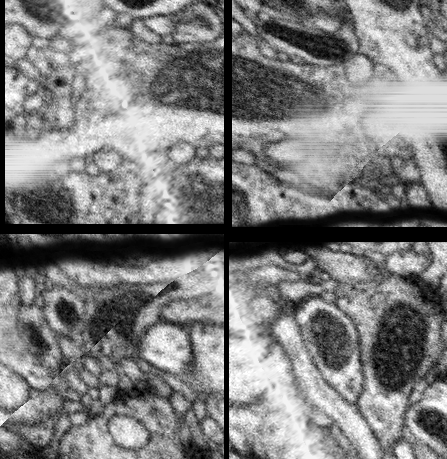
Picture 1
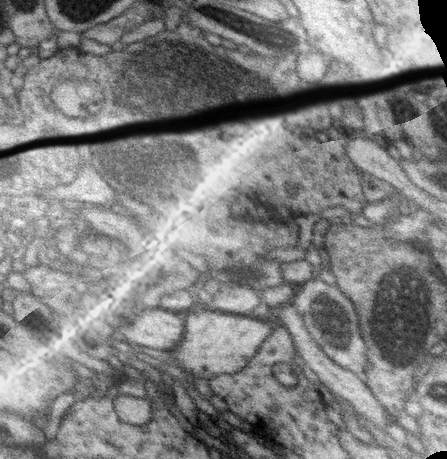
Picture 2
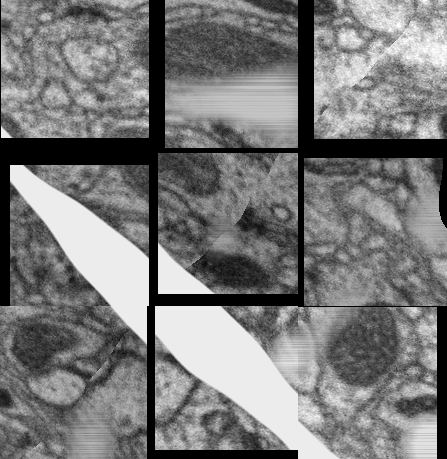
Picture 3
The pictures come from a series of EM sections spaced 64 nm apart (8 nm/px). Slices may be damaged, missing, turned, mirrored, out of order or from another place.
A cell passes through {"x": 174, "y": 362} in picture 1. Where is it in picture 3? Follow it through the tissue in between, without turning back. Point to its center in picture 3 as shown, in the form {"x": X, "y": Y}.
{"x": 61, "y": 388}

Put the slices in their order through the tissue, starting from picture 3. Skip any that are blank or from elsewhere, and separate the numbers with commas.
3, 2, 1

